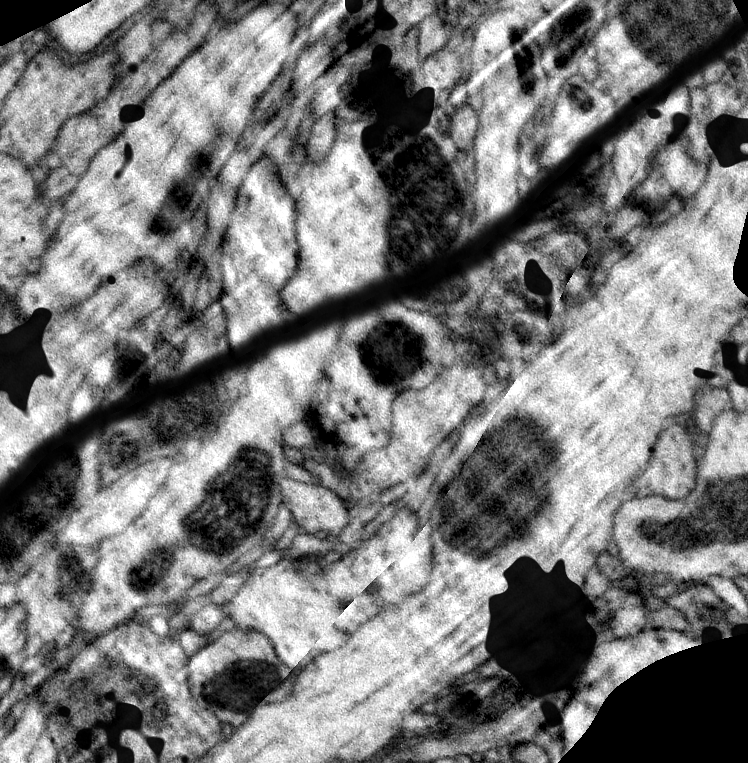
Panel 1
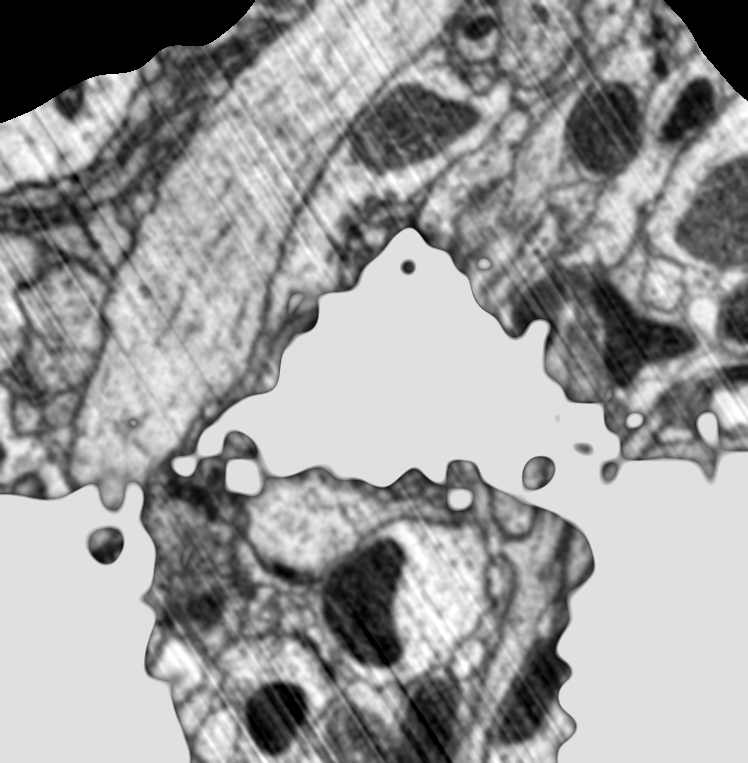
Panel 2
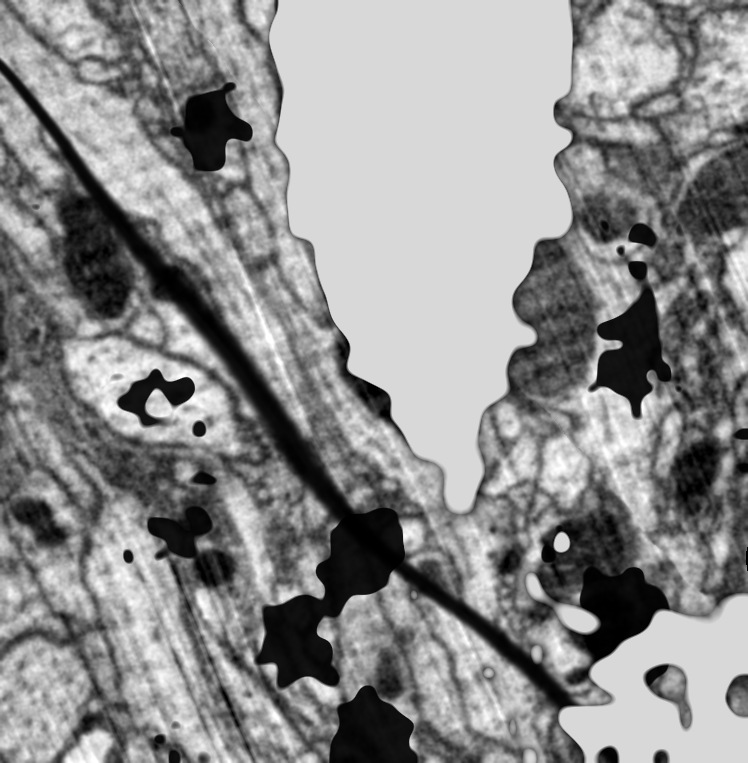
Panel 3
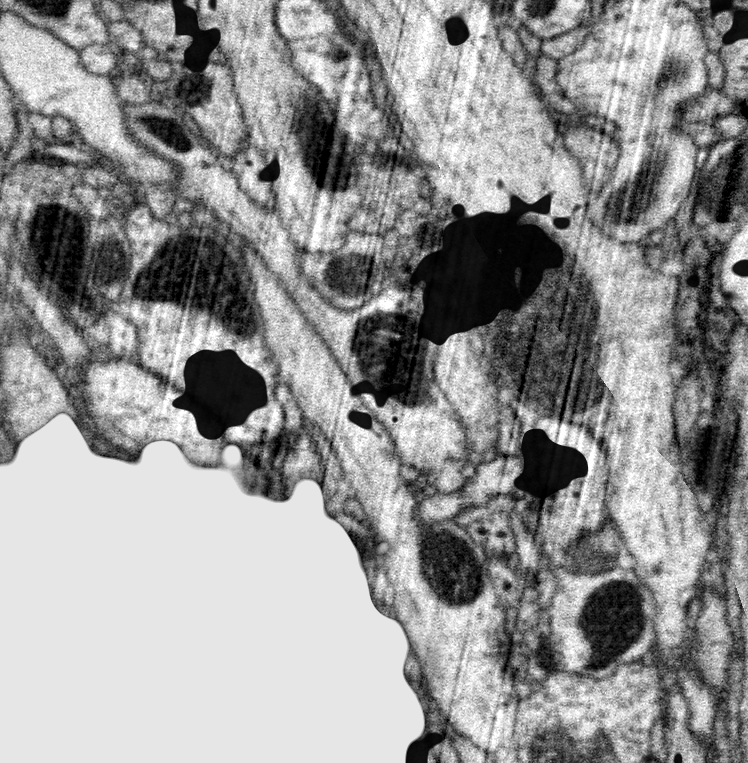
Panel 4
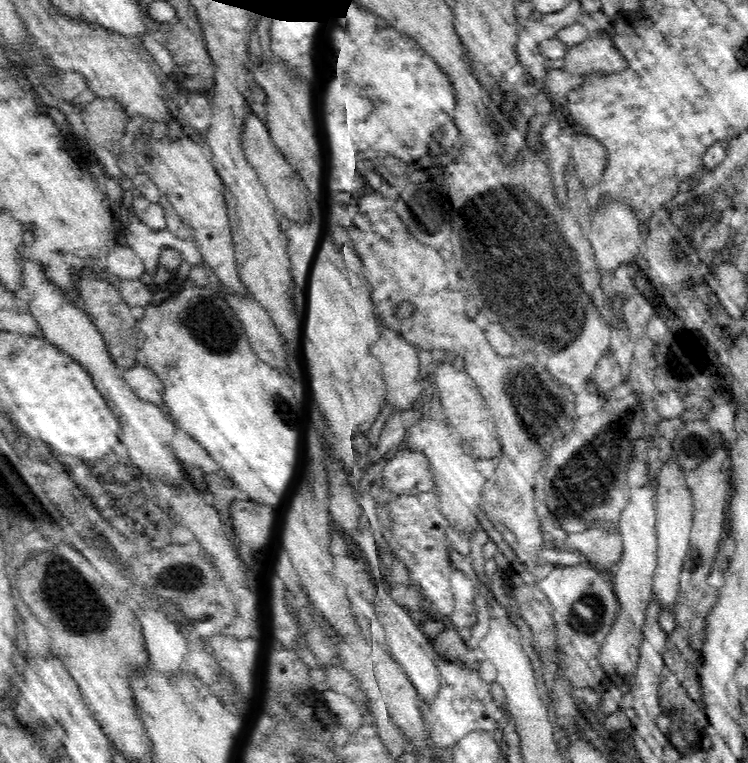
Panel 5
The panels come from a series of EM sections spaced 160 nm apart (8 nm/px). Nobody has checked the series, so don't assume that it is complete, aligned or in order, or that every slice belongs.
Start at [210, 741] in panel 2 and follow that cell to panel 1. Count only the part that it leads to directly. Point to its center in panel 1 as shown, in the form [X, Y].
[584, 115]

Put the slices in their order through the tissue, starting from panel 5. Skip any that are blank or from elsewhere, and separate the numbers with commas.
5, 3, 4, 1, 2

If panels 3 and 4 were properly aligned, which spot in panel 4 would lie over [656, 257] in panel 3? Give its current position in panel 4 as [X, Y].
[662, 250]

